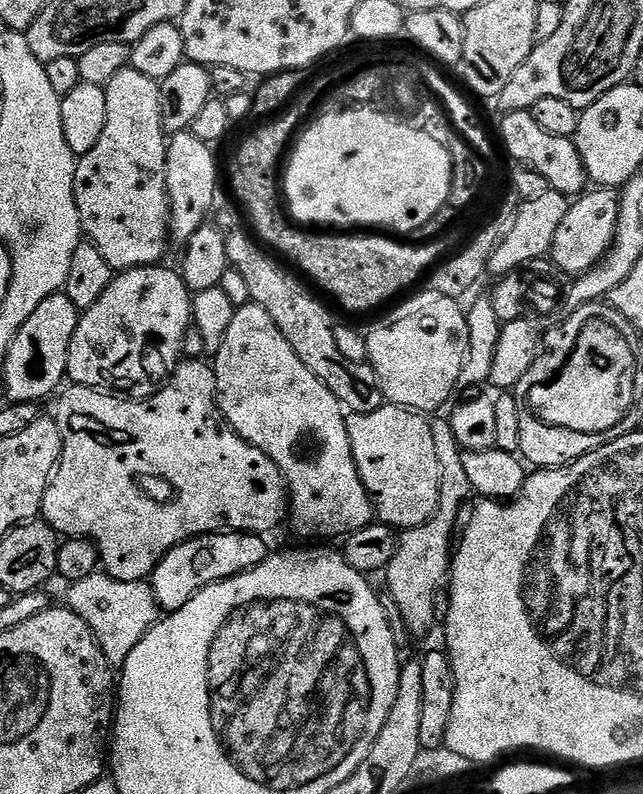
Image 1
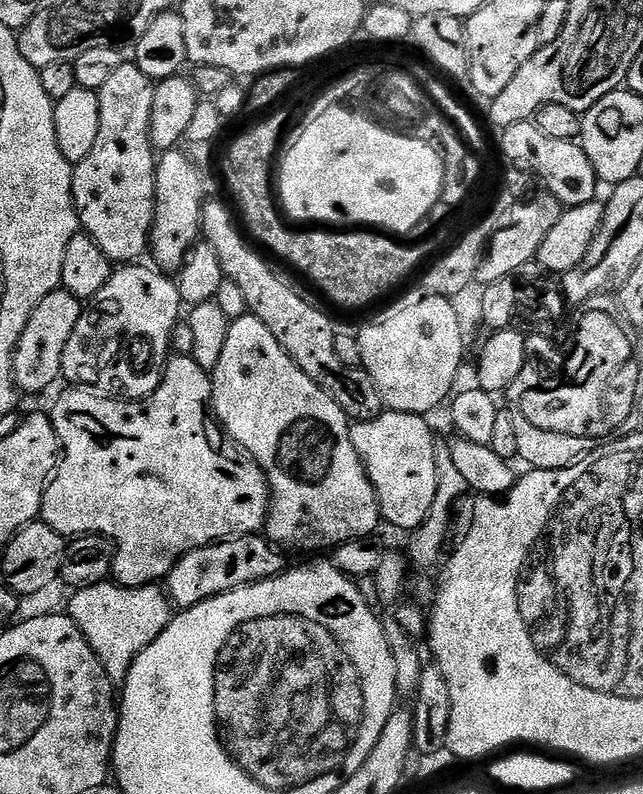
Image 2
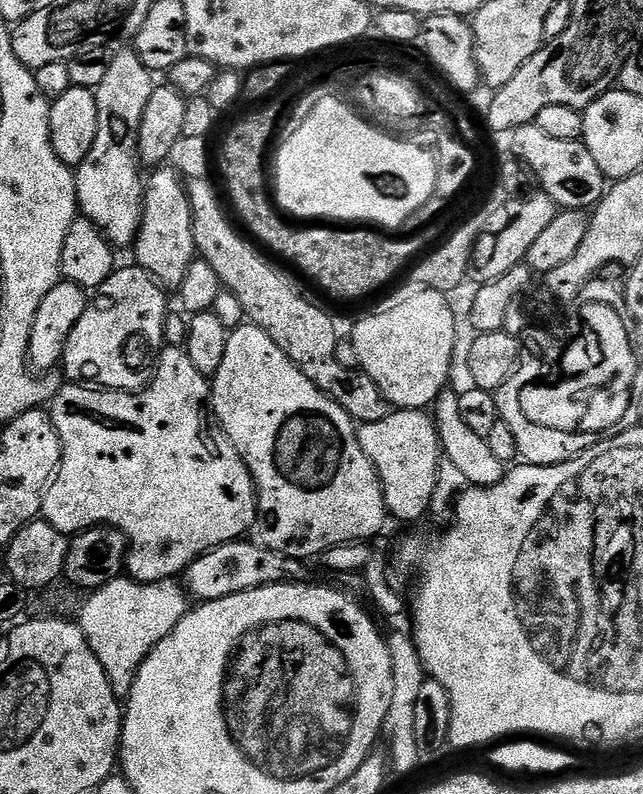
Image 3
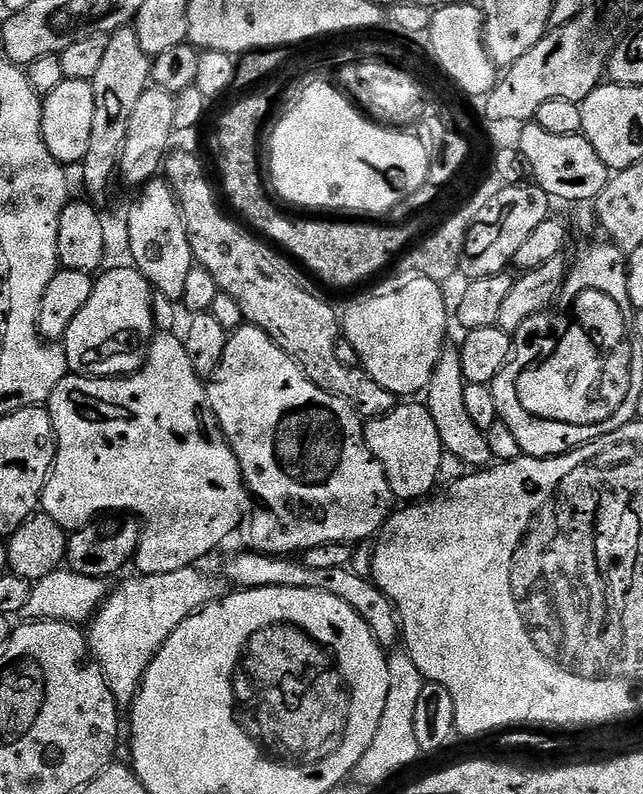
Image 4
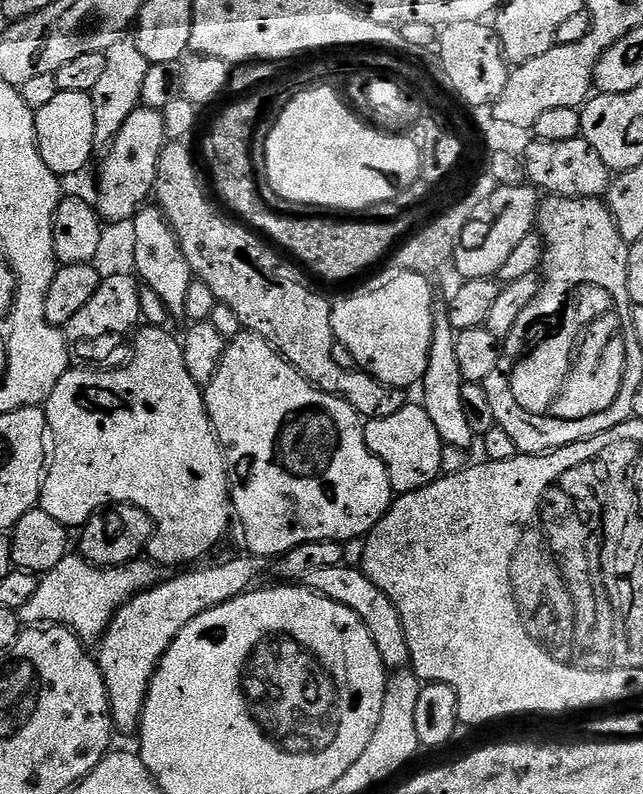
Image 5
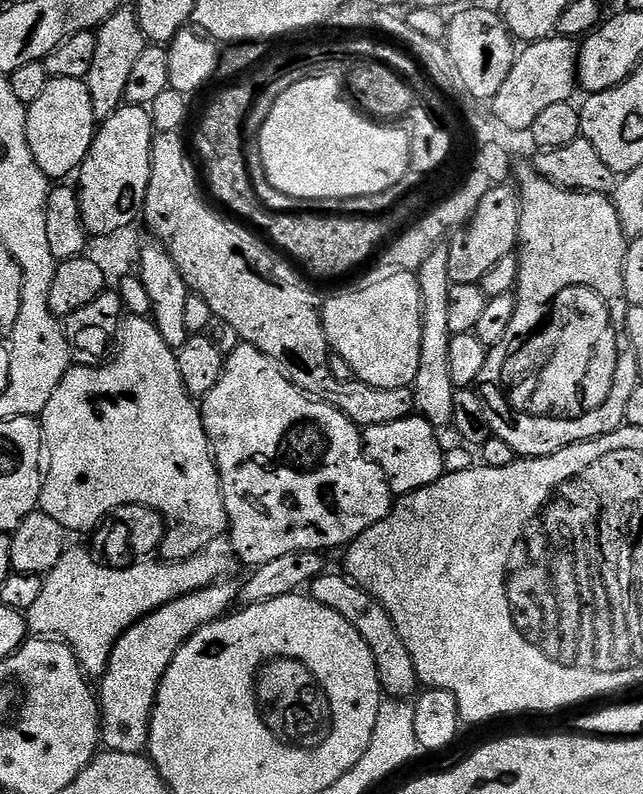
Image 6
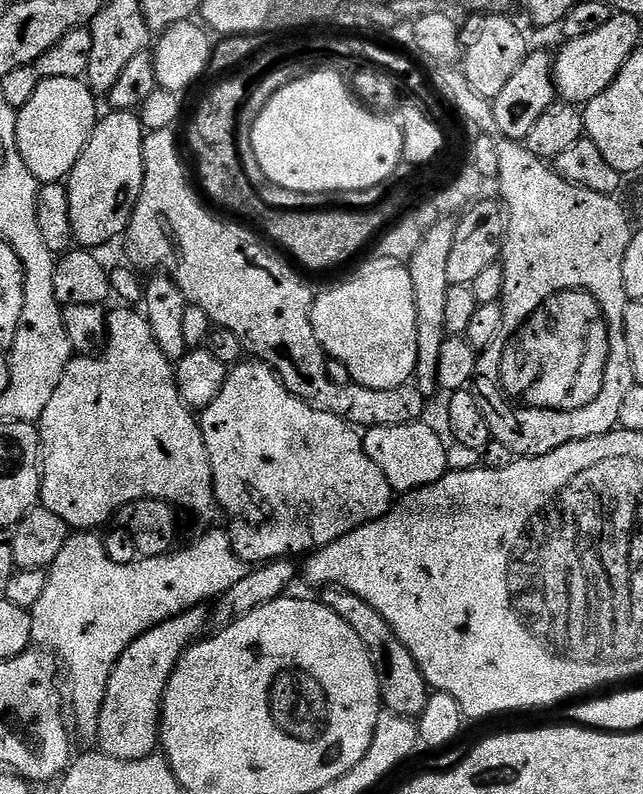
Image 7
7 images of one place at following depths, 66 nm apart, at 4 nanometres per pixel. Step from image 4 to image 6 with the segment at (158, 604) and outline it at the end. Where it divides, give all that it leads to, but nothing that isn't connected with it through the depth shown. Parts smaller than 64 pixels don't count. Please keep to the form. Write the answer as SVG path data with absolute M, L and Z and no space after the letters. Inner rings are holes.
M225 578L194 594L186 594L154 610L149 616L143 616L120 635L104 675L98 680L100 735L107 751L140 754L147 749L160 680L185 640L189 640L203 624L212 624L221 616L229 615L231 604L237 603L242 587L239 579L232 579Z

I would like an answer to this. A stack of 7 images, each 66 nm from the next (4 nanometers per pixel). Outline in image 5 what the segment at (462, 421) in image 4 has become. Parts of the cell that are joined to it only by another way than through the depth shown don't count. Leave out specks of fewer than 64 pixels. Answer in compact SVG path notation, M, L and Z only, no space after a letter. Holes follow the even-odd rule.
M437 311L434 318L434 338L430 346L430 362L426 366L426 374L422 381L424 400L422 407L430 414L430 422L438 429L438 434L449 448L471 449L474 437L470 430L470 422L466 422L466 414L462 411L462 369L458 367L458 350L456 349L456 328L450 322L447 311Z

